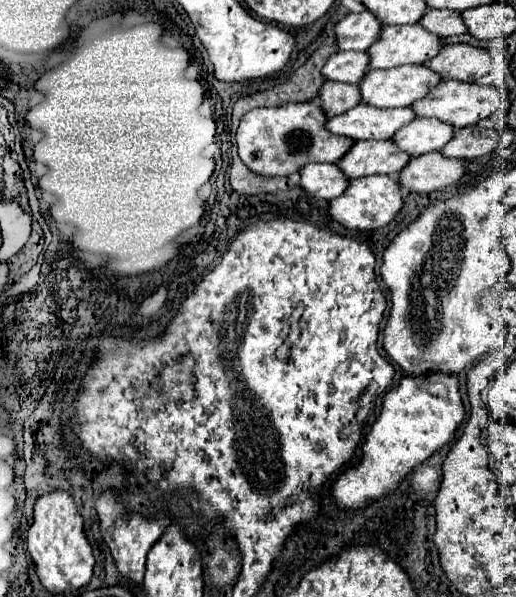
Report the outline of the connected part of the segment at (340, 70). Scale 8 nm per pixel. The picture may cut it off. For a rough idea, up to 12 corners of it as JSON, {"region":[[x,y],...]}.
{"region":[[335,52],[321,74],[357,84],[369,58],[365,52]]}

